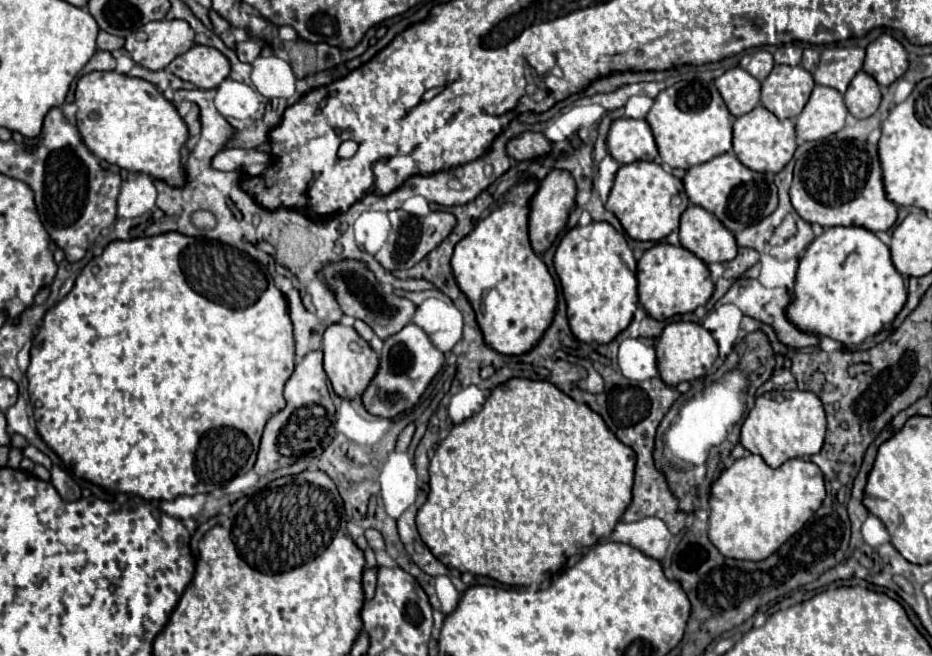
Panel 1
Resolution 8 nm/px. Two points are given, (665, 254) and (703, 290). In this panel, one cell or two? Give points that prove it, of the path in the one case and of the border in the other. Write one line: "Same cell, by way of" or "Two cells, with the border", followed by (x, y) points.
Same cell, by way of (679, 272)

